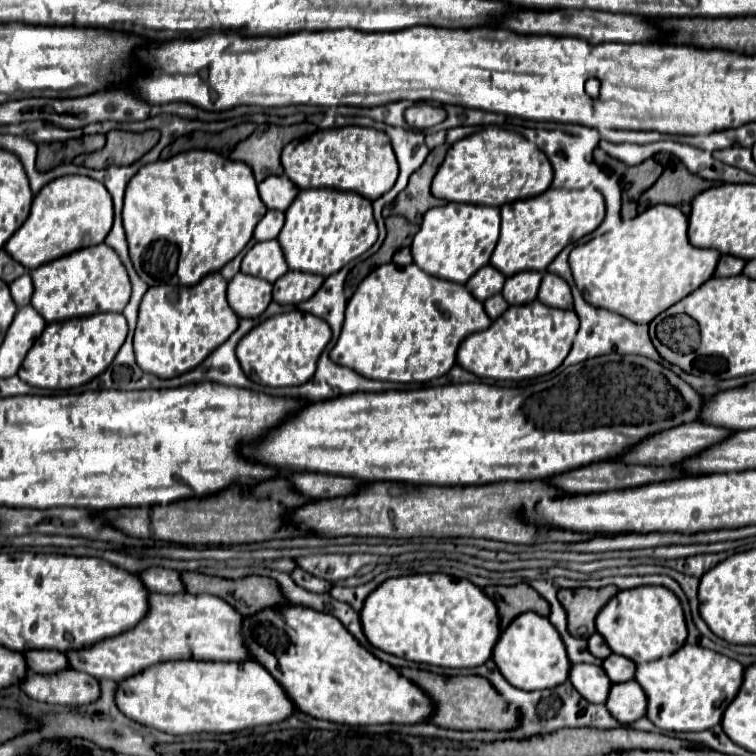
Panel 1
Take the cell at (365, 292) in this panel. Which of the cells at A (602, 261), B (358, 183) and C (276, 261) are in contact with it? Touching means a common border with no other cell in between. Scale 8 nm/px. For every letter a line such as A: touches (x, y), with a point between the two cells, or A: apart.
A: apart
B: apart
C: apart

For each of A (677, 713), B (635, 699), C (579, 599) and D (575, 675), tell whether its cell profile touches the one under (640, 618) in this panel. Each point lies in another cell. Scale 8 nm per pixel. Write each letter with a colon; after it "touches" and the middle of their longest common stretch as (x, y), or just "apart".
A: touches (662, 658)
B: apart
C: touches (600, 610)
D: apart

